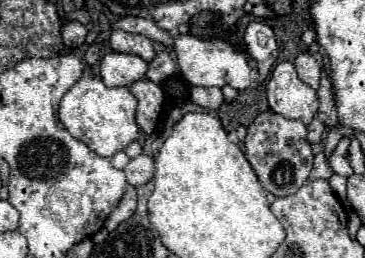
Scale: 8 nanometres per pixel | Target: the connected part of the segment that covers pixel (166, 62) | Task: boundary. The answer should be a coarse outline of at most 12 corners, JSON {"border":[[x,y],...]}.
{"border":[[161,51],[147,71],[147,79],[161,84],[177,69],[173,57]]}

